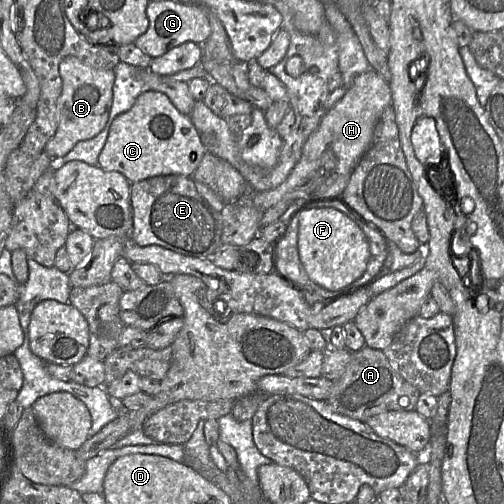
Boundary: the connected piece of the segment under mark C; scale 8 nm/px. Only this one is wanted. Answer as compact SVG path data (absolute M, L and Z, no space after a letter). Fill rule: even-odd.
M145 91L135 100L133 106L118 115L111 123L105 145L98 158L98 166L104 171L115 171L135 183L154 176L184 175L192 177L207 149L190 116L182 114L162 92Z

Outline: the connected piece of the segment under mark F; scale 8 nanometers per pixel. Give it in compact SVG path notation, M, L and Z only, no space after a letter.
M312 207L298 216L297 250L309 279L317 285L339 291L365 272L370 251L368 240L358 224L344 212L331 207Z

